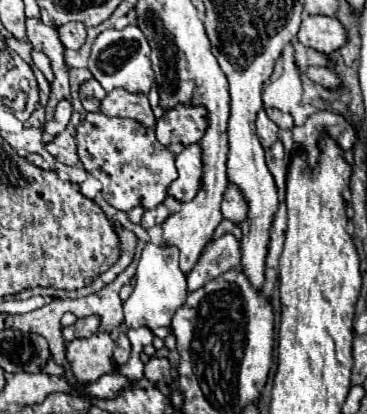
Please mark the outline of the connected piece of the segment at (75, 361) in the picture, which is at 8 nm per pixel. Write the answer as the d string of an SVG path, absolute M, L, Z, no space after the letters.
M98 330L90 338L76 338L66 346L66 358L78 382L96 382L104 374L114 374L112 360L116 342L108 332Z

